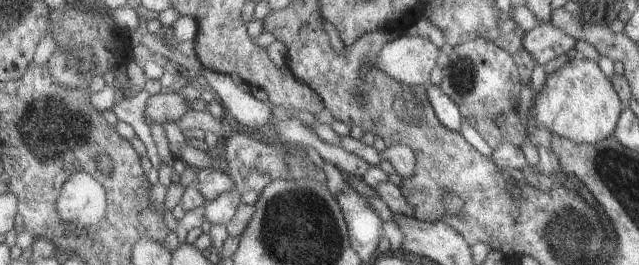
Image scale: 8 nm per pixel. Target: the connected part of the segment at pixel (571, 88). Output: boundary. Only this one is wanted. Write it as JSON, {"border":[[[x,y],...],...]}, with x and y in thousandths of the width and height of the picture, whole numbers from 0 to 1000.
{"border":[[[906,211],[890,223],[876,257],[854,283],[850,328],[837,355],[833,389],[828,438],[837,487],[853,483],[862,509],[923,547],[958,509],[975,415],[975,385],[934,238]]]}

